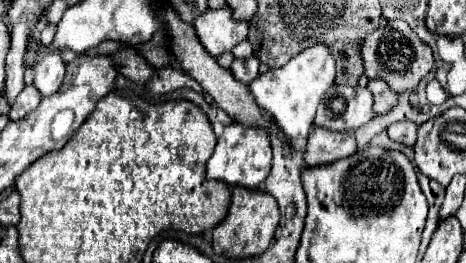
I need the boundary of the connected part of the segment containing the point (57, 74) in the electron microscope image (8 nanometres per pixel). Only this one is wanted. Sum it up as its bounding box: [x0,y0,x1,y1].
[34,52,66,96]

